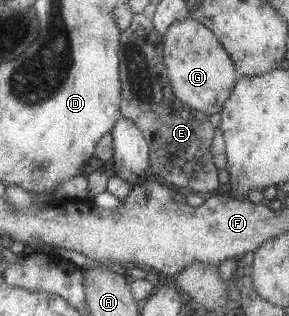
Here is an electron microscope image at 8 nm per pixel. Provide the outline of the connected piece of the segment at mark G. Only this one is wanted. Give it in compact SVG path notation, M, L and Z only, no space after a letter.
M189 17L171 23L165 30L162 37L162 58L174 96L206 116L220 113L223 102L229 97L240 76L213 32Z

